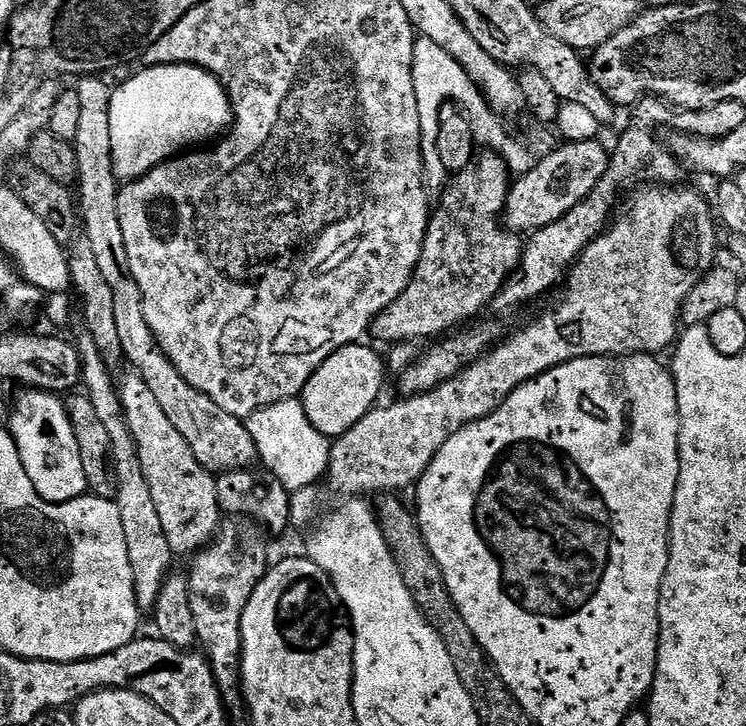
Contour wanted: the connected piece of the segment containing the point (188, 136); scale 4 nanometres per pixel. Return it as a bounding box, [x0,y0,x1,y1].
[110,64,232,182]

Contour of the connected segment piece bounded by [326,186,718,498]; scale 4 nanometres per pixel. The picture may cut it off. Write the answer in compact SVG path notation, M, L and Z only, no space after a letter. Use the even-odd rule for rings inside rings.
M637 187L632 200L625 202L624 209L623 204L619 209L620 217L618 212L607 229L584 247L584 253L567 273L568 289L556 308L542 313L512 337L501 339L492 351L448 382L442 382L442 386L426 394L397 399L397 404L388 404L385 408L376 406L352 429L335 437L326 484L341 492L344 498L364 498L369 495L367 492L403 493L403 488L411 489L420 483L438 450L442 450L458 430L496 412L509 394L527 380L534 380L551 368L583 356L656 356L660 352L667 353L678 339L678 329L682 324L680 311L690 290L694 290L694 286L698 286L700 279L717 263L718 220L713 205L704 201L702 193L680 187Z

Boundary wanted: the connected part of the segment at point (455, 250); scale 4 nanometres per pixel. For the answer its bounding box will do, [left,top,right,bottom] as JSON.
[371,150,524,346]

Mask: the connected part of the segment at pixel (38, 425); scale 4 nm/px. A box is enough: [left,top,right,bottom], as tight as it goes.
[6,390,88,504]

